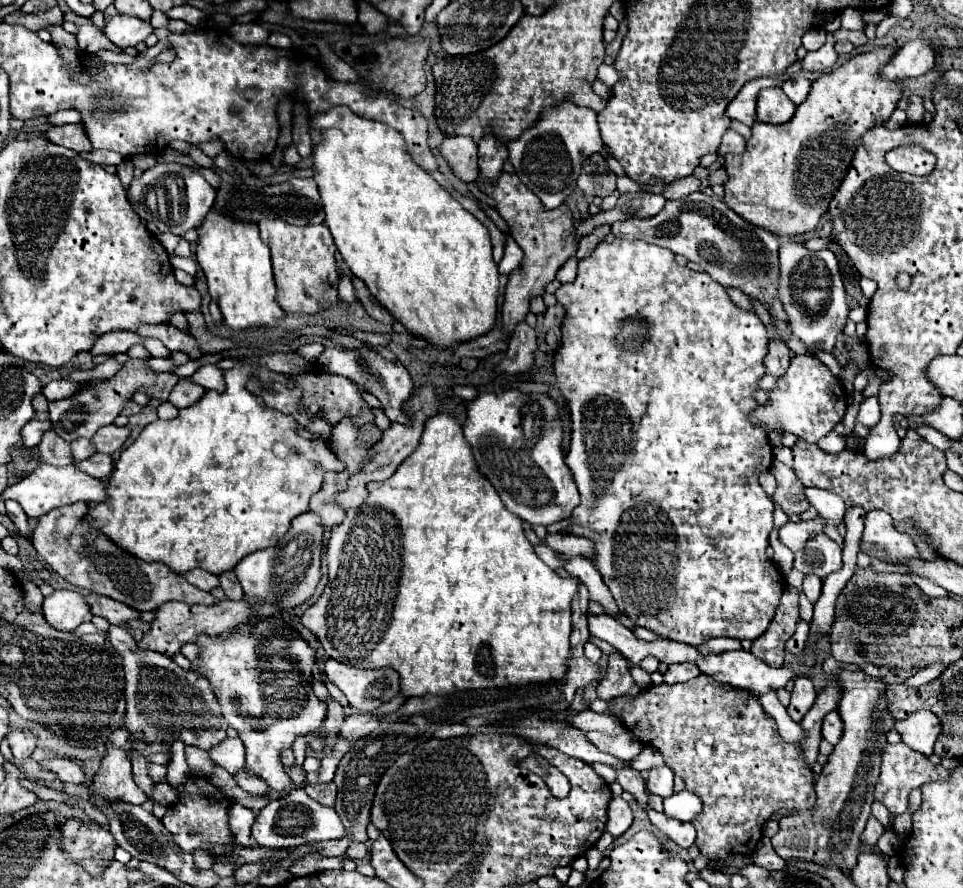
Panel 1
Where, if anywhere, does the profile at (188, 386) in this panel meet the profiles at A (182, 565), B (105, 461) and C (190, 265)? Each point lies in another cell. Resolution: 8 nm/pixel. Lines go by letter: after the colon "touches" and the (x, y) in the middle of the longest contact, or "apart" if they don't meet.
A: touches (193, 402)
B: apart
C: apart

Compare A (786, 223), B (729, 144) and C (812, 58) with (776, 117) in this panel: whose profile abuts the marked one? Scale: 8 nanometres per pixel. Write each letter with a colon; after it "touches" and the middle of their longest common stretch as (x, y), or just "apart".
A: touches (778, 123)
B: apart
C: apart

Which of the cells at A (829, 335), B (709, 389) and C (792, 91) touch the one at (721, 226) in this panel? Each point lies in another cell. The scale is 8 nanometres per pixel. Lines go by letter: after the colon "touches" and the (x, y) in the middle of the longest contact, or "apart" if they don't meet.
A: touches (776, 283)
B: touches (647, 243)
C: apart

